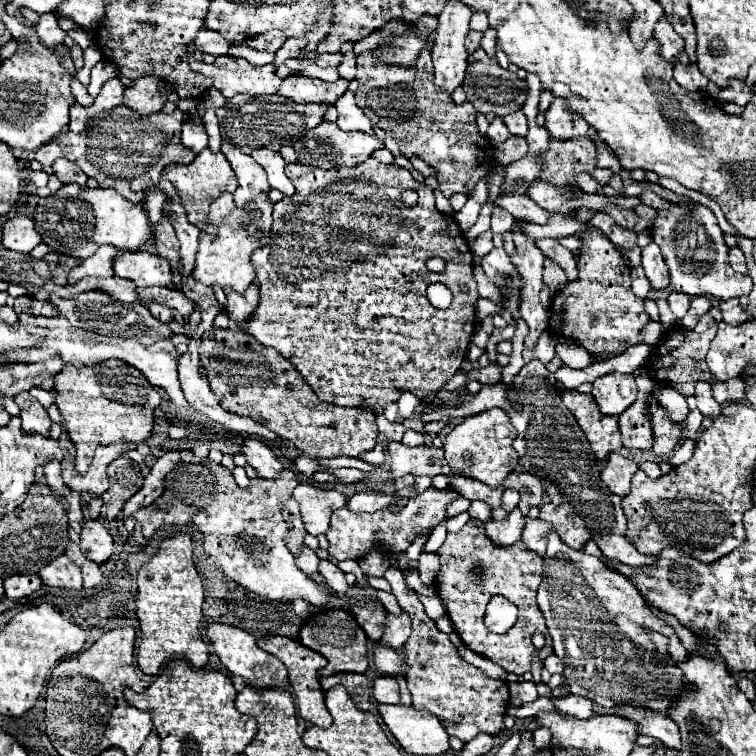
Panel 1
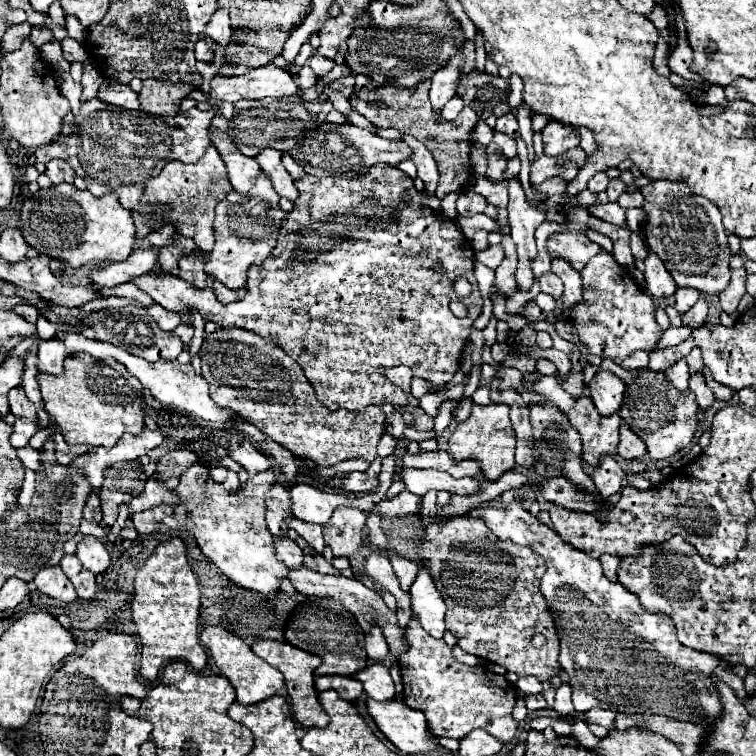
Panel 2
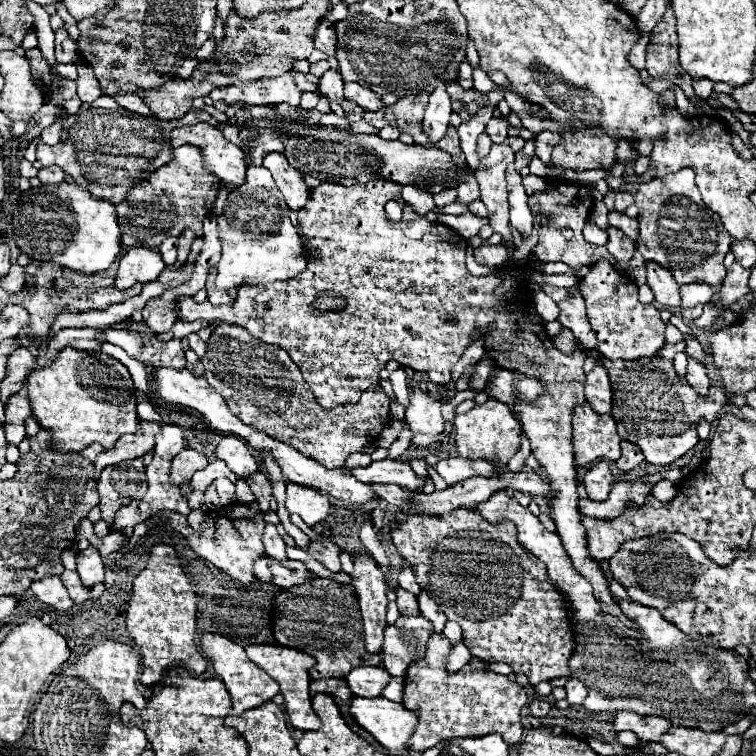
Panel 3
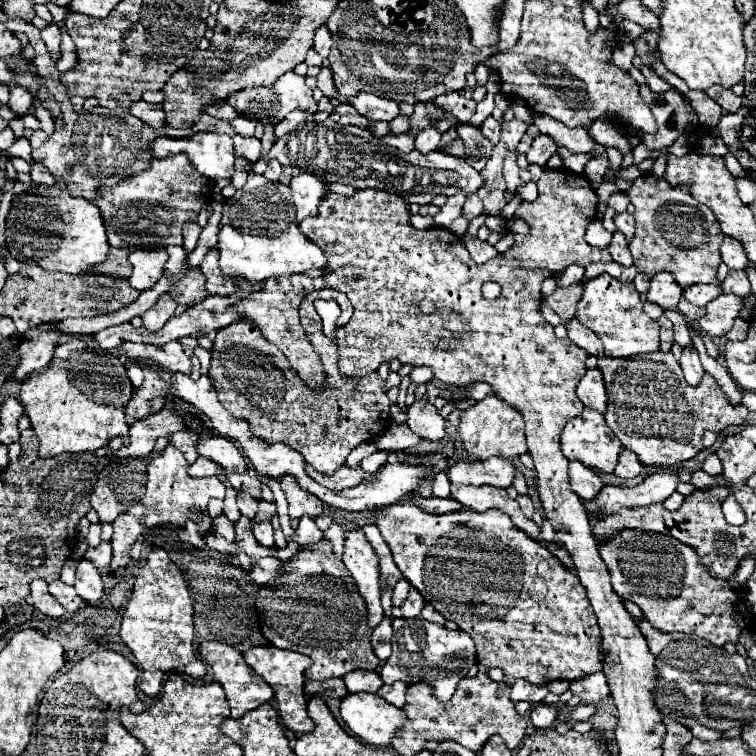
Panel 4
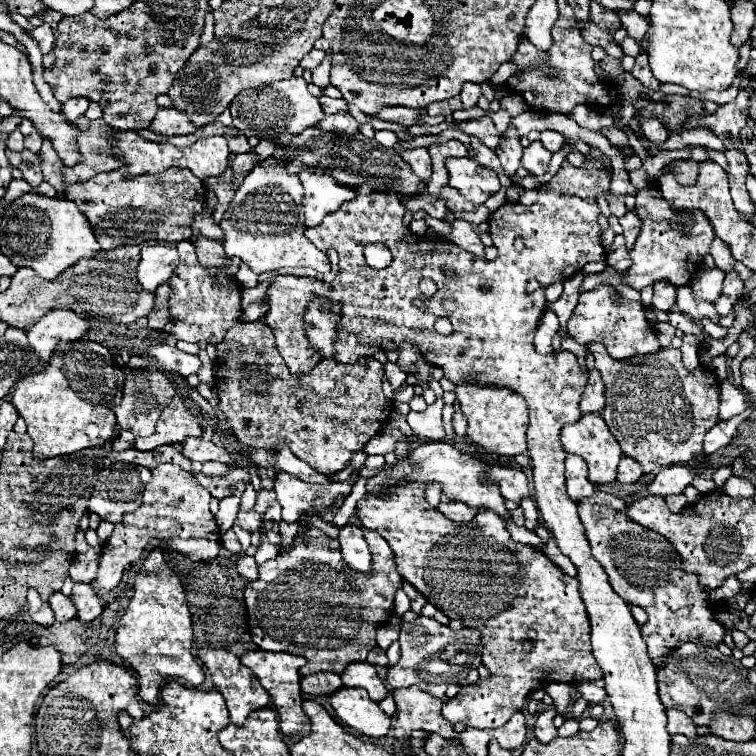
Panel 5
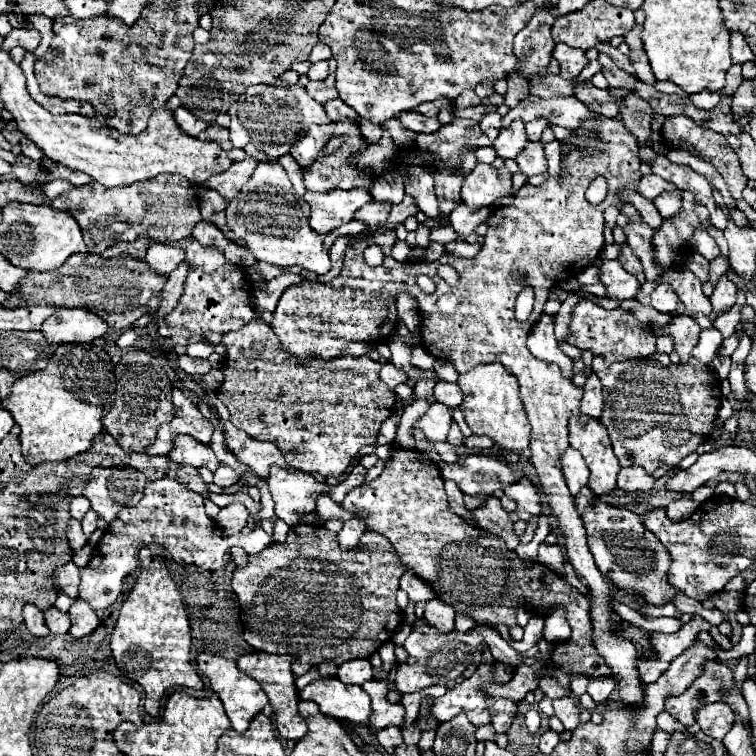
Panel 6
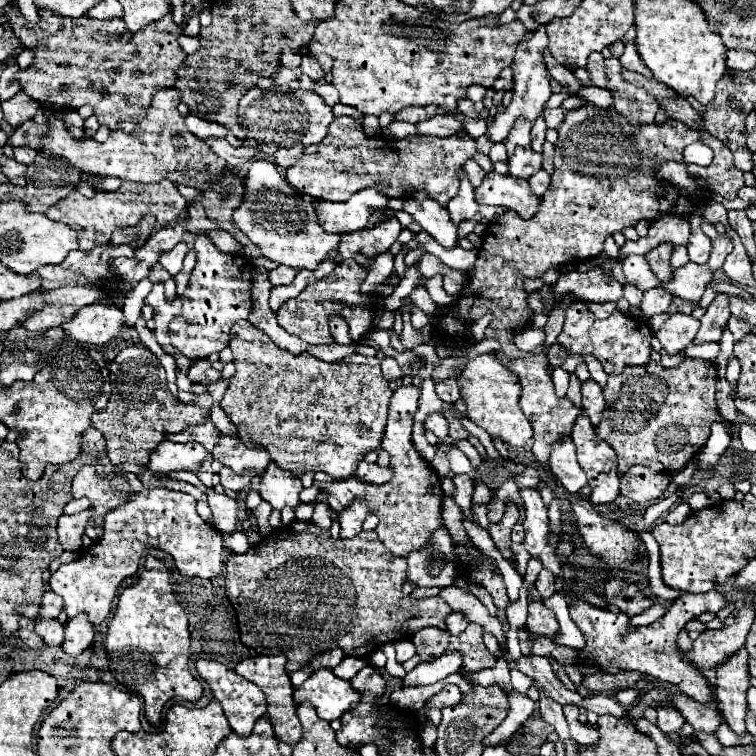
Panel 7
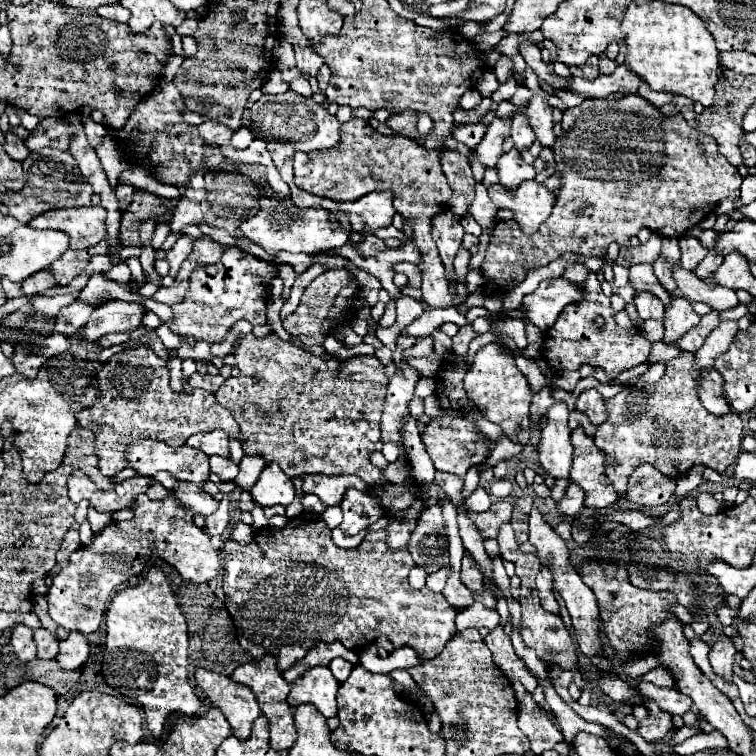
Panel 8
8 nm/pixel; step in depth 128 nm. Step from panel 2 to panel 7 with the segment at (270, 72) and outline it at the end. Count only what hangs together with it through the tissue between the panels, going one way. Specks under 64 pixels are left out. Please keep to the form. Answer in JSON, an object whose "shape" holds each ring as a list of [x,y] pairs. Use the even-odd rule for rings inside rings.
{"shape":[[[250,90],[246,102],[246,112],[242,116],[244,124],[248,130],[252,130],[252,140],[242,140],[244,146],[258,146],[266,154],[274,154],[282,146],[292,146],[292,144],[318,144],[326,138],[328,126],[334,120],[332,108],[324,104],[324,100],[316,92],[304,92],[304,90],[294,90],[290,94],[276,94],[272,96],[270,92],[260,92],[260,90]]]}

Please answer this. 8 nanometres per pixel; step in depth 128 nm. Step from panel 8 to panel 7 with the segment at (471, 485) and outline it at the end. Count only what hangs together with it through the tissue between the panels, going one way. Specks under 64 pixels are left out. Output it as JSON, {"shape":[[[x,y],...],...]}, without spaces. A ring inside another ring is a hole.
{"shape":[[[458,440],[458,448],[468,456],[468,460],[472,462],[472,466],[474,468],[478,468],[480,466],[480,462],[482,462],[482,458],[480,458],[480,454],[478,454],[478,450],[468,442],[468,440]]]}

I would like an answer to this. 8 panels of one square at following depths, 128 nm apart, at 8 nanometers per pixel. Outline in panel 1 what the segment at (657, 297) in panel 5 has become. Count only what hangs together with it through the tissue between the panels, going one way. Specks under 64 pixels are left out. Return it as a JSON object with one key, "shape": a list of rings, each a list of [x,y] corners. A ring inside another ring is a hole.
{"shape":[[[650,242],[646,248],[642,248],[642,268],[654,290],[666,290],[670,286],[668,268],[664,264],[660,248],[654,242]]]}

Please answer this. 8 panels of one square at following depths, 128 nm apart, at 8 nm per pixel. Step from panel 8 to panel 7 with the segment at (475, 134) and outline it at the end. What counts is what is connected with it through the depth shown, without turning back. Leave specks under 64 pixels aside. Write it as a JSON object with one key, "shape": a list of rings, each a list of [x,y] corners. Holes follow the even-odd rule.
{"shape":[[[434,116],[430,120],[424,120],[424,124],[416,124],[420,134],[426,134],[426,136],[442,136],[442,138],[448,138],[448,136],[468,136],[464,132],[464,126],[462,122],[456,118],[456,116]]]}

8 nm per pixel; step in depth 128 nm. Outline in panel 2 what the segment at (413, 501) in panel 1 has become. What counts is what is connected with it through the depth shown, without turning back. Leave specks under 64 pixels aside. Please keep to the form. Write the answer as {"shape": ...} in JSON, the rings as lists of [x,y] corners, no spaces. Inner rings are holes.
{"shape":[[[340,506],[324,526],[324,542],[332,548],[334,556],[350,556],[360,548],[364,524],[366,514],[362,510]]]}

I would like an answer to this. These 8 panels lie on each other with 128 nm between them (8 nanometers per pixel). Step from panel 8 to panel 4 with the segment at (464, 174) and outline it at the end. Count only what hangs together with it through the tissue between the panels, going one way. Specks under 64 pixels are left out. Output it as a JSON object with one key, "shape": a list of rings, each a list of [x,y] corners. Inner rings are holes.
{"shape":[[[462,238],[462,240],[464,240],[464,246],[468,248],[468,252],[470,252],[470,256],[472,256],[472,260],[474,260],[476,264],[484,264],[484,262],[488,262],[490,258],[498,256],[496,248],[490,246],[488,242],[482,242],[482,240],[478,240],[478,238]]]}

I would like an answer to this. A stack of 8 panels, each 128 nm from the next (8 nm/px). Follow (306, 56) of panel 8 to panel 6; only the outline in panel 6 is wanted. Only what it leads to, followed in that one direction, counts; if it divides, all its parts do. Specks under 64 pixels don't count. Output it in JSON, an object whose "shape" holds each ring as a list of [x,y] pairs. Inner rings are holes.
{"shape":[[[318,62],[318,64],[312,64],[308,74],[306,74],[310,80],[324,80],[328,76],[328,62]]]}

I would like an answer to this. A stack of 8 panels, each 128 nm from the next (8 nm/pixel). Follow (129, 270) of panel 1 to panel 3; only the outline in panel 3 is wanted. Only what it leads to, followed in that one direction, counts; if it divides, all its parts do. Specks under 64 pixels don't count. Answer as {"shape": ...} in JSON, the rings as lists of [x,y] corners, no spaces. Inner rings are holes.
{"shape":[[[372,180],[350,188],[334,182],[322,182],[312,190],[308,208],[298,212],[298,222],[304,230],[302,242],[320,252],[320,262],[310,260],[308,268],[300,276],[286,282],[240,286],[238,300],[228,306],[212,306],[208,300],[196,304],[194,298],[182,298],[176,306],[178,318],[188,322],[218,320],[240,324],[262,342],[280,346],[302,370],[312,394],[324,408],[358,402],[360,394],[368,386],[379,384],[380,370],[392,358],[402,362],[406,368],[426,372],[434,384],[448,384],[452,379],[454,362],[473,342],[472,334],[480,332],[489,338],[484,341],[484,349],[497,367],[538,378],[544,384],[544,392],[536,400],[526,402],[516,398],[512,402],[512,410],[522,424],[522,432],[532,444],[532,454],[546,470],[552,492],[550,516],[556,522],[556,532],[562,538],[574,568],[592,584],[602,612],[620,618],[626,628],[636,628],[636,624],[632,624],[614,602],[600,562],[588,552],[586,530],[580,524],[582,514],[578,512],[578,476],[572,456],[570,420],[574,406],[584,404],[586,374],[582,364],[586,354],[580,346],[574,348],[574,354],[562,354],[546,334],[544,320],[532,320],[526,306],[530,302],[530,280],[522,272],[524,266],[512,262],[502,266],[500,272],[472,276],[466,268],[466,240],[458,232],[444,224],[428,222],[406,204],[400,222],[392,222],[384,216],[386,202],[400,202],[398,192],[400,184],[392,184],[388,180]],[[356,260],[358,264],[370,262],[370,266],[338,268],[338,264],[356,264]],[[384,260],[404,260],[404,264],[406,260],[408,264],[412,260],[412,284],[410,272],[406,282],[404,270],[402,282],[402,270],[398,278],[398,270],[394,270],[394,266],[386,266]],[[506,276],[514,278],[518,288],[514,294],[506,294],[506,300],[500,302],[494,296],[494,288],[500,286]],[[322,290],[336,290],[346,296],[348,308],[340,312],[312,314],[312,296]]]}

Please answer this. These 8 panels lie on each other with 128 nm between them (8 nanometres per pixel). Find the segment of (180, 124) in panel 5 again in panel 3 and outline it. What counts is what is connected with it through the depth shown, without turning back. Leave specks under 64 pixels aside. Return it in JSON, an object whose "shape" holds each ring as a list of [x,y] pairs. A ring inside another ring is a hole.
{"shape":[[[124,94],[124,96],[116,96],[114,98],[122,108],[134,112],[134,114],[140,114],[140,116],[152,116],[150,108],[144,104],[144,100],[138,96],[138,94]]]}

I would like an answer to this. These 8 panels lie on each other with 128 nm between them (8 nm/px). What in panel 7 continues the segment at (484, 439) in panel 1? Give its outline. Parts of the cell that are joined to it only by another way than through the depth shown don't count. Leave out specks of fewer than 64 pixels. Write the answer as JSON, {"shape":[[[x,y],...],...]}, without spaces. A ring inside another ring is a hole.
{"shape":[[[480,354],[472,358],[458,376],[460,396],[466,402],[470,420],[484,428],[490,436],[502,438],[514,448],[522,448],[532,440],[532,426],[520,410],[520,382],[514,372],[504,368],[494,354]]]}

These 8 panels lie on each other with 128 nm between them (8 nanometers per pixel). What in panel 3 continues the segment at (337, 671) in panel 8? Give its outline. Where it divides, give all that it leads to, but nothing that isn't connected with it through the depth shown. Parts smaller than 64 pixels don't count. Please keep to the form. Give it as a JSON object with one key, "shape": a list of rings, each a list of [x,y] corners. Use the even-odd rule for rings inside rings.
{"shape":[[[360,666],[346,676],[346,682],[354,696],[374,698],[380,696],[382,688],[390,682],[390,676],[382,666]]]}

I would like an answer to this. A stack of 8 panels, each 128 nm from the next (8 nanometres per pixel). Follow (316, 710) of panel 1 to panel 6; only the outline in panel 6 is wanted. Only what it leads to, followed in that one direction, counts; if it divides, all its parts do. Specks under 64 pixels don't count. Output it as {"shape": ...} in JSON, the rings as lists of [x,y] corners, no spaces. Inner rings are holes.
{"shape":[[[254,652],[242,656],[236,666],[252,676],[262,690],[266,692],[270,706],[274,708],[274,726],[284,740],[300,740],[306,734],[306,722],[302,716],[298,716],[298,690],[294,686],[294,674],[290,670],[292,666],[292,656],[278,656],[278,654],[266,654],[266,652]]]}

